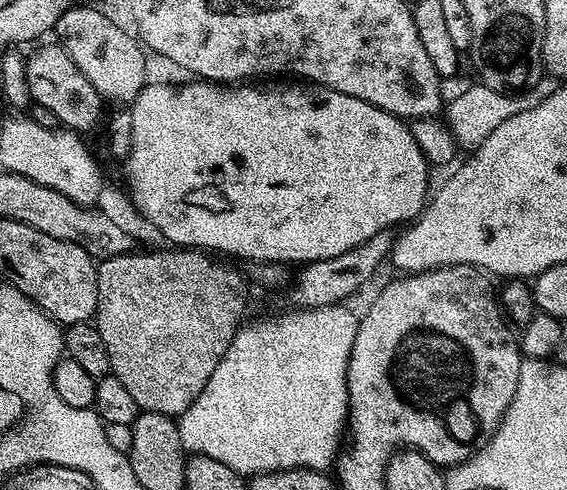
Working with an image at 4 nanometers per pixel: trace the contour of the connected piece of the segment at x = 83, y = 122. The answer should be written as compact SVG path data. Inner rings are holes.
M44 43L44 48L36 47L32 56L26 57L28 88L31 91L31 99L35 104L45 106L45 110L57 114L60 125L64 129L80 134L88 134L99 124L103 116L104 97L100 96L93 82L77 70L73 58L58 43Z

